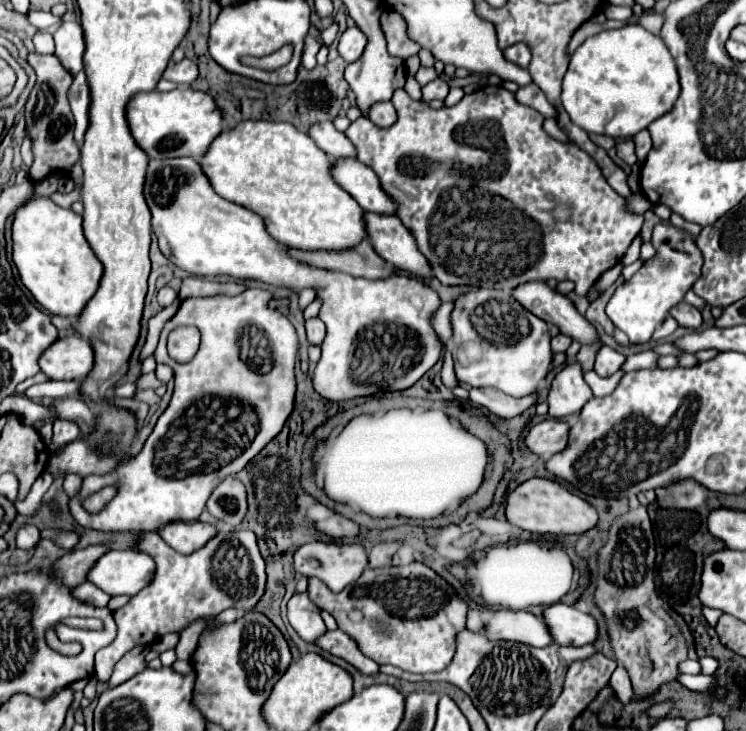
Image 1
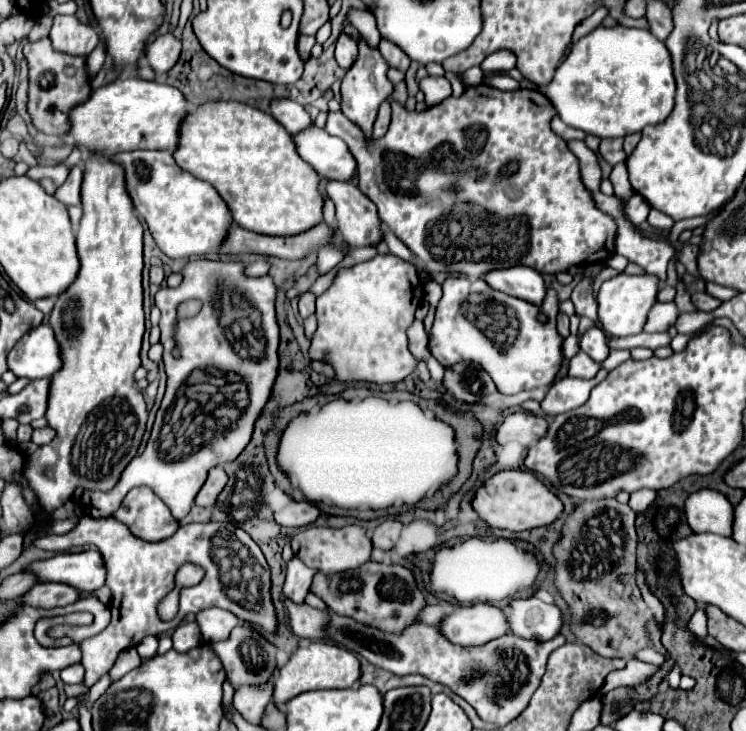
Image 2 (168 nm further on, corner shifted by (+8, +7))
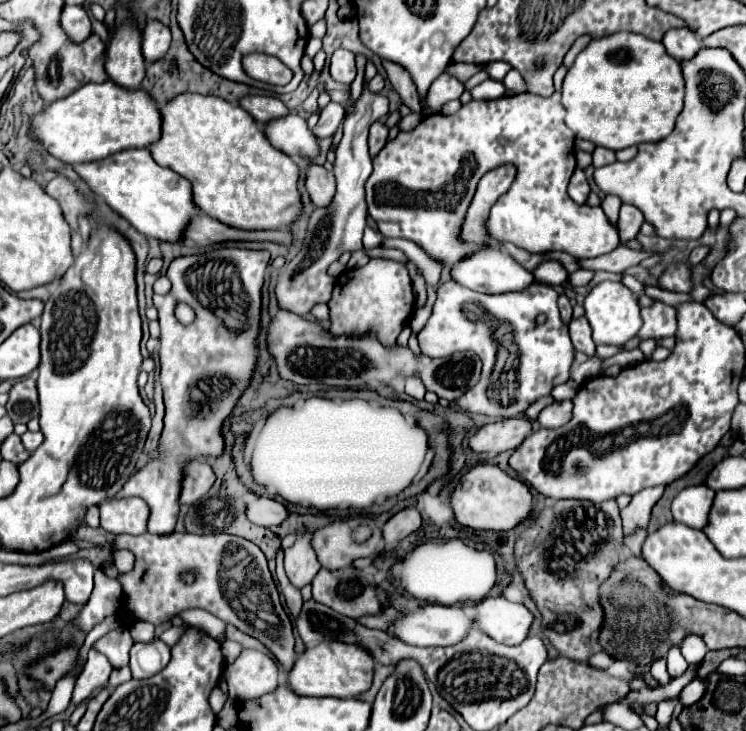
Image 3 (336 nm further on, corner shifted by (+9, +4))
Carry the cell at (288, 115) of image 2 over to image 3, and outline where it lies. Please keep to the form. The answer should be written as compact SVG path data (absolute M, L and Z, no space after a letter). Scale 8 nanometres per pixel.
M243 96L243 100L239 100L239 106L247 110L259 124L289 114L287 106L281 100L269 96Z

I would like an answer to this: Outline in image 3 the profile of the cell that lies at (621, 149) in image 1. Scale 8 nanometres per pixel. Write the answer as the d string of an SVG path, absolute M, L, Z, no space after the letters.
M595 148L595 152L593 152L593 166L595 166L595 168L613 164L615 160L617 160L617 158L615 158L615 152L609 150L609 148Z

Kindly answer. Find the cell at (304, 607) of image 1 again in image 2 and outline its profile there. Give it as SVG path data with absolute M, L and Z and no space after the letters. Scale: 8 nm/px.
M292 559L288 561L288 573L286 573L286 583L284 583L284 597L290 599L296 605L302 605L306 595L310 593L310 583L312 583L312 575L316 571L306 567L300 559Z

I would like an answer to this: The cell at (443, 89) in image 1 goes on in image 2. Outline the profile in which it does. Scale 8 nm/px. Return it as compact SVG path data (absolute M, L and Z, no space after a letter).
M428 75L428 77L424 77L418 85L420 85L420 91L424 91L424 95L426 95L428 107L440 103L442 99L446 99L446 97L452 93L450 83L448 83L446 77L430 77L430 75Z

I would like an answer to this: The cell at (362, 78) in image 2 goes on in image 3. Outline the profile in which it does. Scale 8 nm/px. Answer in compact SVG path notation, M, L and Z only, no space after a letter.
M365 84L365 90L361 94L361 98L357 102L347 102L347 118L345 118L345 126L343 126L343 138L337 146L337 156L335 156L335 162L333 162L333 174L335 174L335 180L337 180L337 190L335 190L335 196L331 200L331 204L327 208L315 208L309 216L309 224L307 224L307 234L303 238L303 244L301 244L301 250L299 254L289 260L279 276L277 276L277 284L275 284L275 298L277 298L277 306L283 308L283 310L289 310L289 312L295 312L297 316L305 316L309 314L309 310L319 304L319 302L329 302L331 298L331 292L333 292L333 278L329 278L327 274L327 268L339 260L339 256L343 252L355 252L355 250L363 250L369 258L387 258L387 250L365 250L363 248L363 242L361 242L361 236L363 236L363 228L365 228L365 218L367 218L367 202L365 202L365 182L371 174L371 156L369 156L369 150L367 150L367 134L369 134L369 126L383 118L385 114L389 112L389 100L381 94L373 94L367 90L367 84Z

